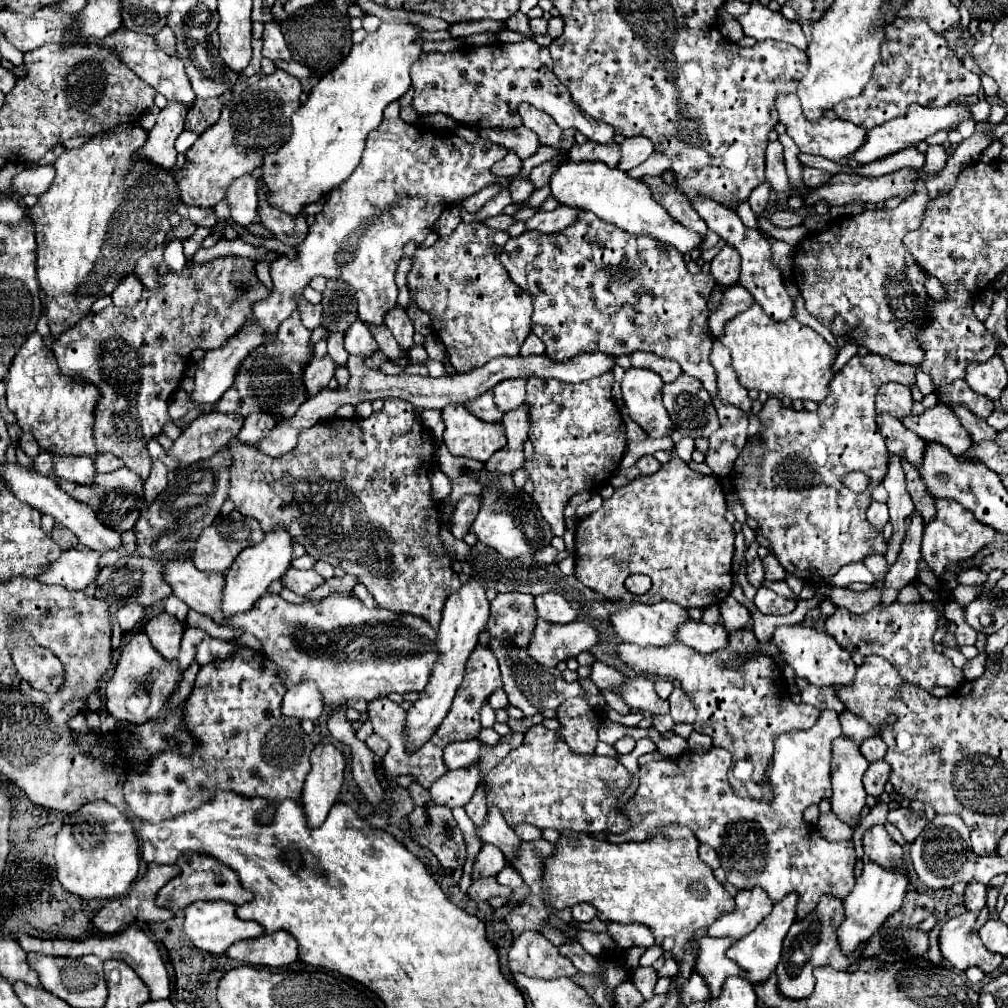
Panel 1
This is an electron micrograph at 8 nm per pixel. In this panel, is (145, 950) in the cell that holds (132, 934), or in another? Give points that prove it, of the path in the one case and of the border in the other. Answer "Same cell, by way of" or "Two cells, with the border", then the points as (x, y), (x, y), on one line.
Same cell, by way of (138, 942)

